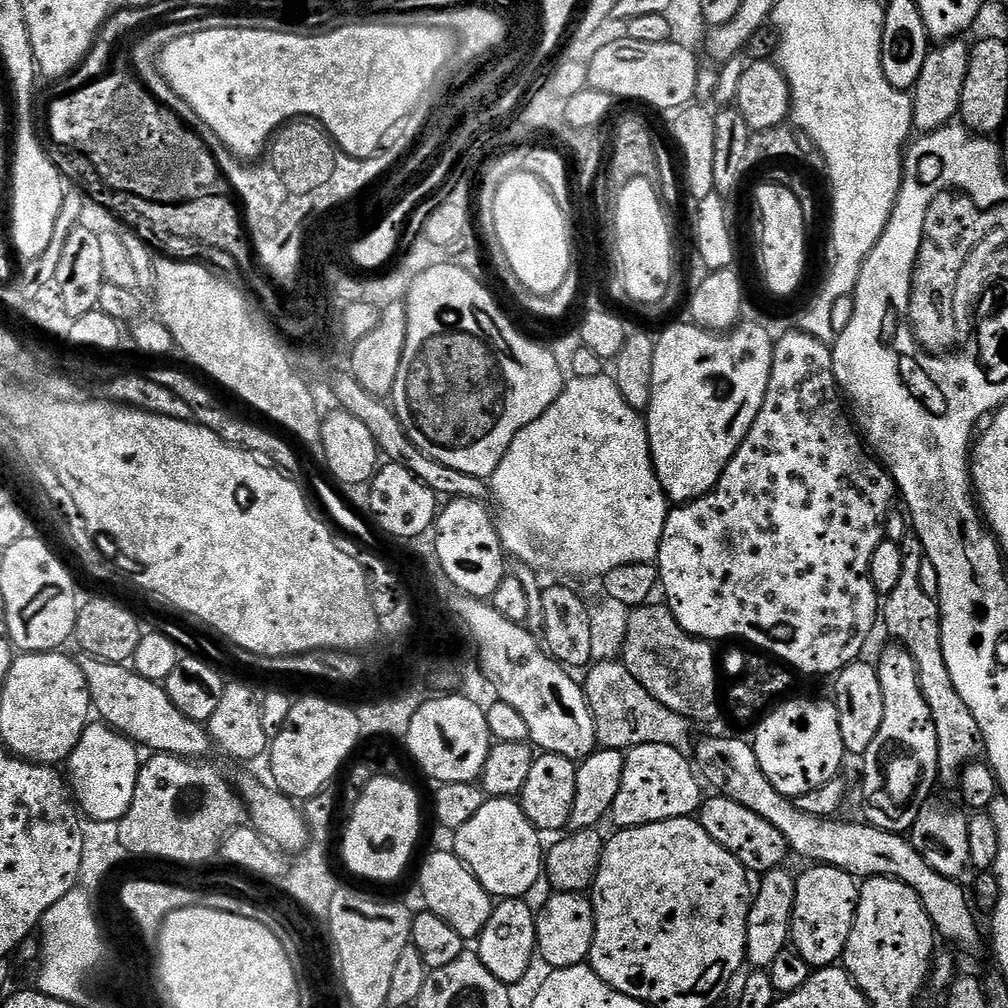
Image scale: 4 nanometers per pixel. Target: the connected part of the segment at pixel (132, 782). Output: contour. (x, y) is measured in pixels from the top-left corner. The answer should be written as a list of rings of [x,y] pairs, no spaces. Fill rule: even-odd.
[[[103,722],[89,723],[88,729],[82,734],[82,738],[78,738],[78,746],[74,746],[74,750],[68,755],[66,761],[67,783],[70,785],[70,791],[79,811],[87,819],[92,820],[99,817],[99,820],[111,822],[123,818],[123,815],[130,808],[130,804],[134,802],[134,790],[138,786],[142,763],[142,756],[139,754],[141,755],[137,745],[133,744],[128,737],[123,736],[121,732],[117,732],[116,729],[108,727]]]

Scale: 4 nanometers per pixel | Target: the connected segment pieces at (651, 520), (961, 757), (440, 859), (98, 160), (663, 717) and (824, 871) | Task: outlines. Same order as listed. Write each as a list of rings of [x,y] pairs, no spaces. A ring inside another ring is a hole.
[[[605,374],[598,378],[572,378],[565,383],[563,390],[558,394],[554,406],[542,414],[530,426],[518,430],[514,442],[506,450],[502,462],[498,462],[498,470],[490,477],[490,492],[500,503],[500,508],[512,519],[514,527],[520,531],[520,536],[526,543],[532,544],[537,540],[548,547],[552,560],[560,568],[565,568],[572,576],[597,576],[603,578],[610,570],[618,566],[626,566],[630,563],[651,564],[656,559],[660,543],[662,542],[662,530],[666,526],[666,518],[670,511],[670,501],[662,490],[662,482],[658,482],[658,474],[654,470],[652,451],[650,450],[650,438],[648,437],[648,425],[645,417],[633,410],[630,402],[622,398],[622,390],[618,390],[615,379]]]
[[[909,530],[904,536],[902,550],[902,579],[890,594],[882,600],[882,624],[888,627],[891,639],[907,650],[910,658],[914,658],[914,666],[918,670],[918,686],[926,698],[926,706],[930,706],[930,714],[934,718],[934,730],[938,734],[938,780],[941,785],[961,783],[961,776],[968,764],[977,763],[985,755],[984,739],[974,714],[970,714],[970,706],[962,702],[962,694],[954,690],[954,681],[950,678],[950,669],[946,666],[946,654],[942,648],[942,618],[940,617],[939,599],[926,590],[922,590],[922,582],[918,579],[918,571],[926,559],[922,542],[916,533]]]
[[[455,851],[432,852],[420,868],[420,892],[424,895],[423,907],[438,914],[442,922],[447,922],[452,929],[458,930],[466,942],[472,942],[480,931],[490,922],[494,907],[494,897],[474,878],[474,874],[456,857]]]
[[[109,71],[85,88],[61,95],[61,100],[54,101],[48,112],[51,139],[85,156],[100,180],[106,178],[116,188],[127,189],[128,195],[149,200],[154,206],[175,206],[211,196],[228,196],[228,179],[221,172],[211,147],[191,132],[170,109],[159,104],[139,79],[128,72]]]
[[[619,659],[604,660],[593,663],[587,669],[588,677],[583,684],[584,697],[592,711],[596,743],[600,748],[618,748],[631,750],[638,746],[657,744],[670,746],[674,750],[685,754],[691,753],[694,748],[694,735],[692,736],[693,721],[682,714],[674,714]]]
[[[816,864],[808,866],[804,873],[796,876],[790,944],[798,954],[802,954],[802,958],[806,958],[813,970],[831,968],[843,957],[859,901],[860,884],[857,877],[841,868]]]

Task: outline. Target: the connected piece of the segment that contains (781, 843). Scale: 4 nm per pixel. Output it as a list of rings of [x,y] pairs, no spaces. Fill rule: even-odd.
[[[712,794],[709,800],[707,797],[698,813],[698,819],[706,834],[710,834],[718,846],[730,850],[730,854],[734,854],[734,858],[738,858],[738,862],[742,862],[749,873],[763,874],[771,868],[779,868],[785,863],[784,859],[790,856],[786,838],[782,838],[782,834],[778,834],[778,830],[774,830],[766,818],[754,814],[754,810],[746,810],[746,806],[734,802],[728,796]]]

